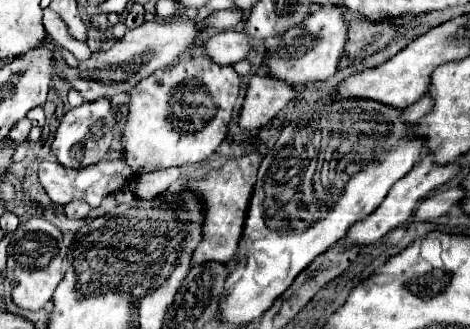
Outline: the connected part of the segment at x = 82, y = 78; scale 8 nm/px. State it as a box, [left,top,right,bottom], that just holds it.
[59,16,199,102]

